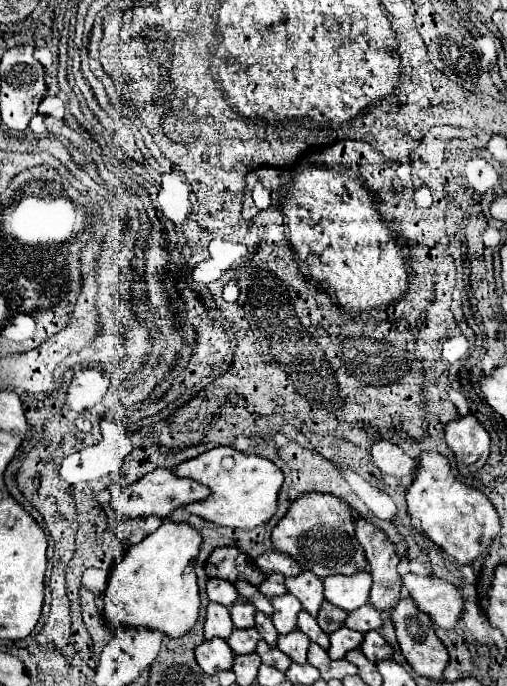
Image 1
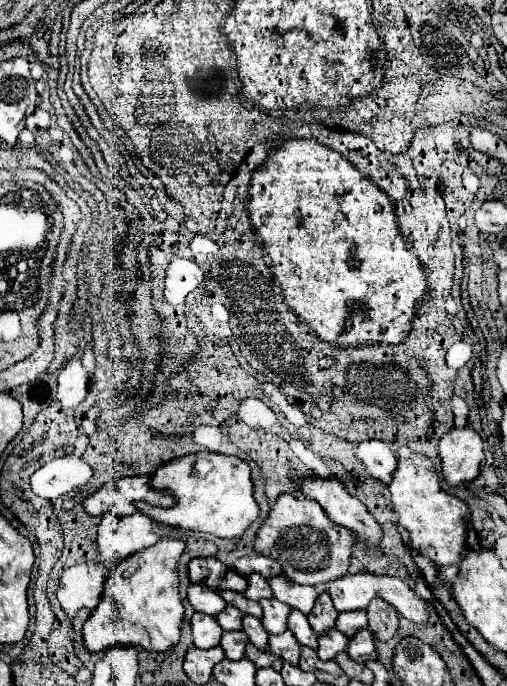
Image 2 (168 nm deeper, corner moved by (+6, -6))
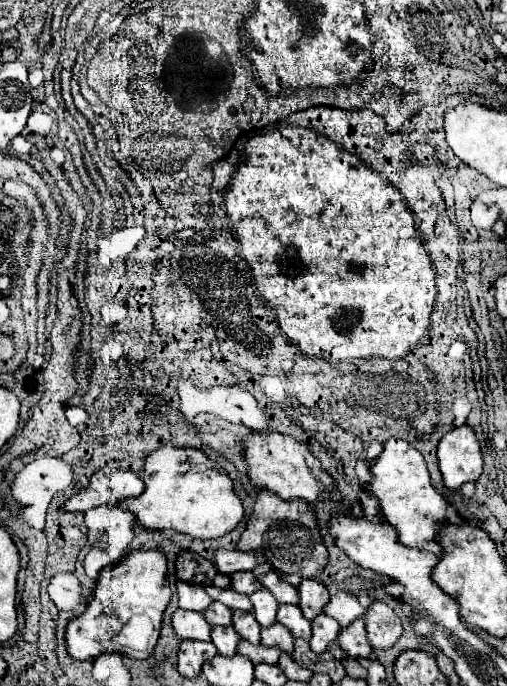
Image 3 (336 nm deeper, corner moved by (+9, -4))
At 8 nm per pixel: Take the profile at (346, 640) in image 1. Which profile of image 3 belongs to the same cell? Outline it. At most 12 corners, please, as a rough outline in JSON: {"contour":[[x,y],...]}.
{"contour":[[320,614],[312,620],[310,648],[322,654],[340,634],[336,620]]}

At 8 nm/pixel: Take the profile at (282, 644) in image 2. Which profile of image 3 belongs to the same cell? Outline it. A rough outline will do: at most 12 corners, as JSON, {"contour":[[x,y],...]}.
{"contour":[[280,622],[262,630],[262,644],[286,654],[294,650],[294,636]]}

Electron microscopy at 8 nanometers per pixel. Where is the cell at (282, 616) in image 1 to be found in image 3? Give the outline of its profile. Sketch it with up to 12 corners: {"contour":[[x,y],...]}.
{"contour":[[266,590],[250,596],[254,618],[262,628],[276,622],[278,602]]}

